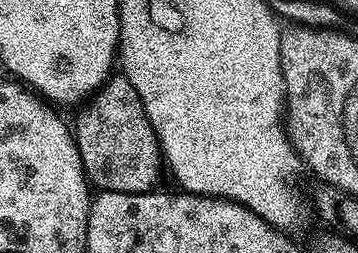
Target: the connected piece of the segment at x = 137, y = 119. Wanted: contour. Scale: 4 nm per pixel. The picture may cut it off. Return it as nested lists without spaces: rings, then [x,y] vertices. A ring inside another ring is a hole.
[[[117,73],[106,79],[97,94],[77,113],[75,138],[81,167],[94,188],[143,193],[154,190],[160,184],[157,182],[161,179],[161,171],[163,175],[161,142],[155,137],[155,129],[135,93],[135,85],[131,85],[124,75]]]

